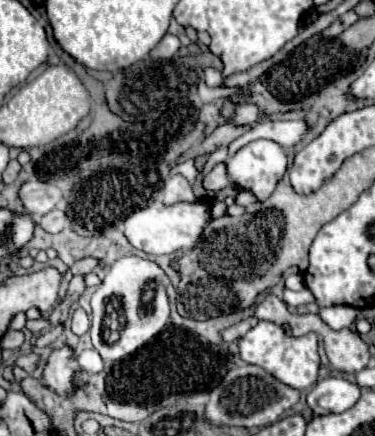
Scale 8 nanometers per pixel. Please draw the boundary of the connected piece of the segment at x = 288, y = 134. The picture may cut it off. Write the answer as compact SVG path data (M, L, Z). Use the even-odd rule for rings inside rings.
M302 119L262 121L262 123L256 123L254 129L246 131L238 139L234 139L228 145L228 151L230 151L230 155L234 155L240 147L244 147L246 143L256 141L256 139L270 139L270 141L278 143L280 147L288 149L288 147L294 147L296 143L300 143L304 135L306 135L306 123Z

